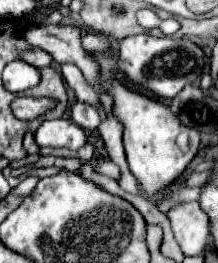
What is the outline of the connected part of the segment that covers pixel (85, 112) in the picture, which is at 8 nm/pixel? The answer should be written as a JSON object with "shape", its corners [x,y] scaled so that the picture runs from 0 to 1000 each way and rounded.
{"shape":[[[349,388],[321,418],[321,441],[339,471],[358,471],[385,494],[440,494],[440,471],[459,471],[450,418],[394,388]]]}

